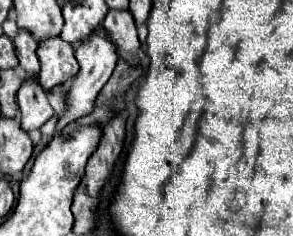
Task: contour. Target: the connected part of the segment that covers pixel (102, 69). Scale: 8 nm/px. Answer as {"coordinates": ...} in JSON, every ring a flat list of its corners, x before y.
{"coordinates":[[100,26,100,30,96,30,96,34,92,34,92,38,88,38,88,42,80,42,80,46,76,48,76,60,80,64,80,72,78,72,74,84,66,92,68,106,60,114,56,130,62,130,68,122,92,112,92,106,94,106,94,100,96,100,98,92,102,90,102,86,106,84,106,80,110,78,110,74,112,74,112,70,116,66,116,60,118,60,116,44,112,42,112,38,108,38,108,34,104,34,104,28]]}

